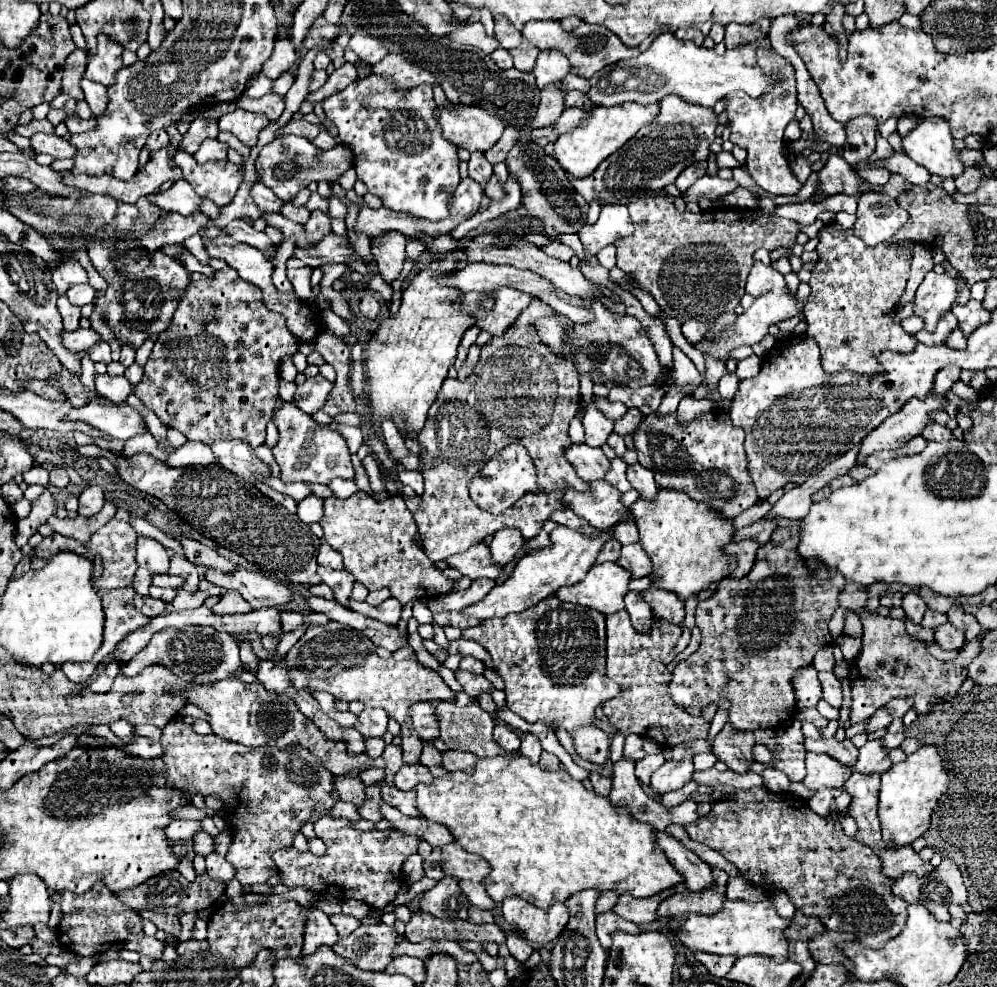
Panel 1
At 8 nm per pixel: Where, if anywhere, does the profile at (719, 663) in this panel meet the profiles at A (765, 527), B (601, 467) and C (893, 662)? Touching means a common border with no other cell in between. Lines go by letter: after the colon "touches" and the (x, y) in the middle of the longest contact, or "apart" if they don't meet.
A: touches (770, 537)
B: apart
C: touches (839, 593)

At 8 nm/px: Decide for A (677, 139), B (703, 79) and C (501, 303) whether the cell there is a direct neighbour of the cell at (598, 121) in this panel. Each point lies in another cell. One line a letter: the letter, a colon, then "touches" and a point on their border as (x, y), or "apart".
A: touches (618, 148)
B: touches (626, 101)
C: apart

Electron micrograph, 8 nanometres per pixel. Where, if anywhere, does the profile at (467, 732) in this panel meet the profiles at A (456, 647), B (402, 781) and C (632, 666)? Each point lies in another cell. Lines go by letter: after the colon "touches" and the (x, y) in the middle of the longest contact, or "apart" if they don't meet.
A: apart
B: apart
C: apart

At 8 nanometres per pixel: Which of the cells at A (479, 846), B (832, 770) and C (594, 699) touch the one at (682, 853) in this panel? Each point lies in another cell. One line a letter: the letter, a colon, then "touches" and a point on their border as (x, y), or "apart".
A: touches (668, 858)
B: apart
C: apart

